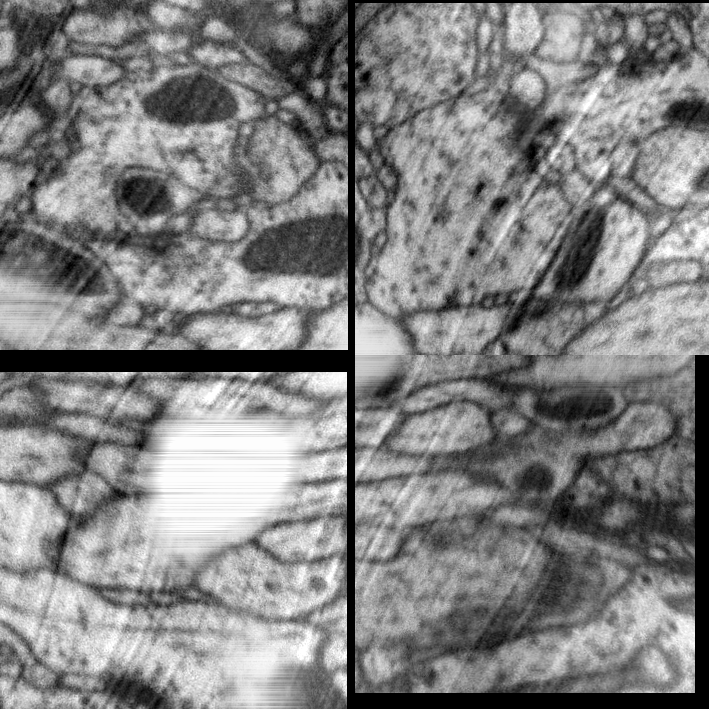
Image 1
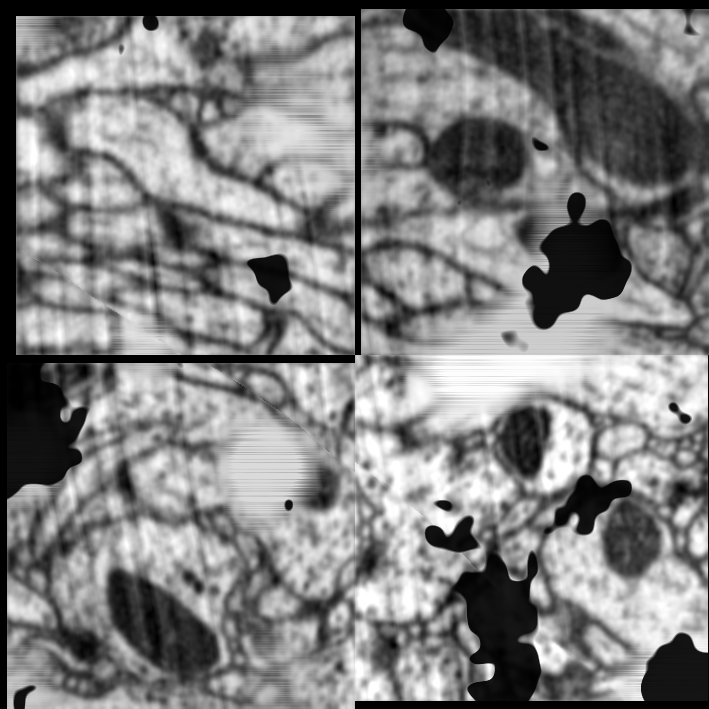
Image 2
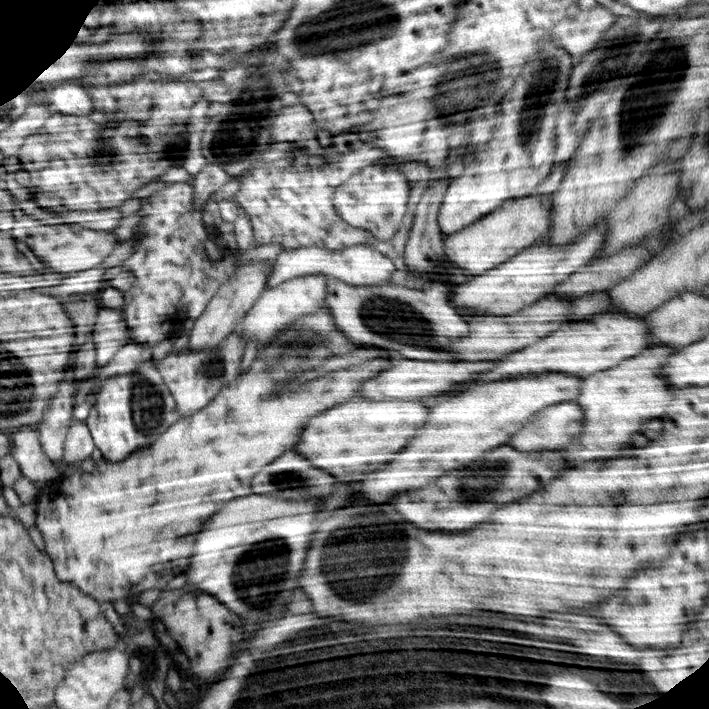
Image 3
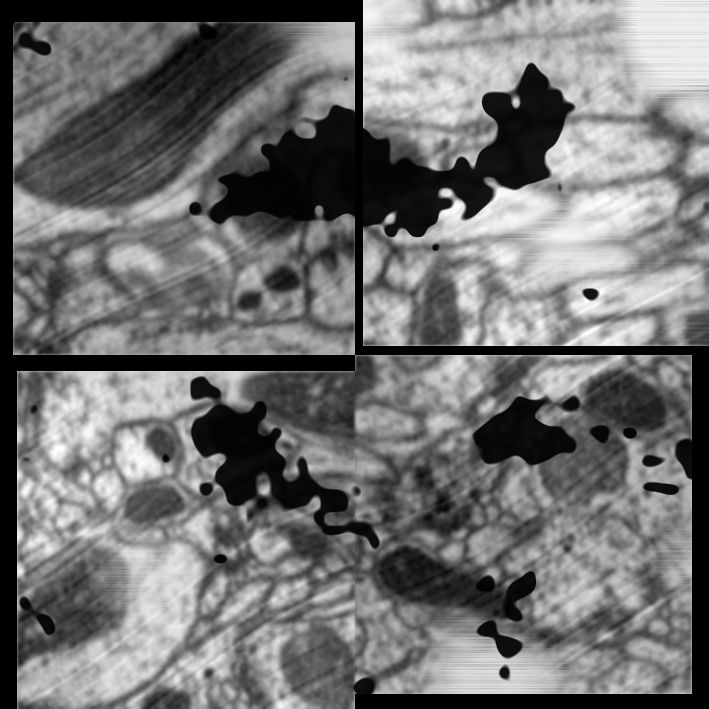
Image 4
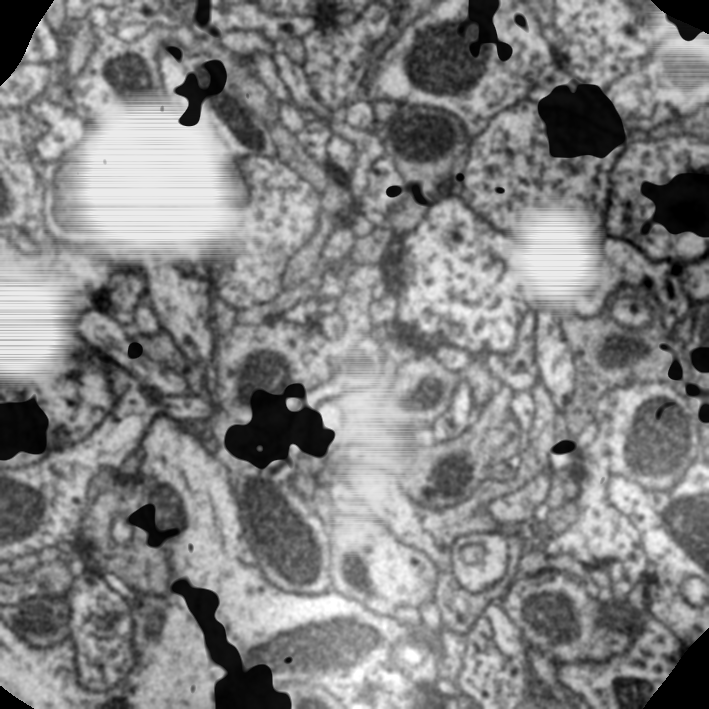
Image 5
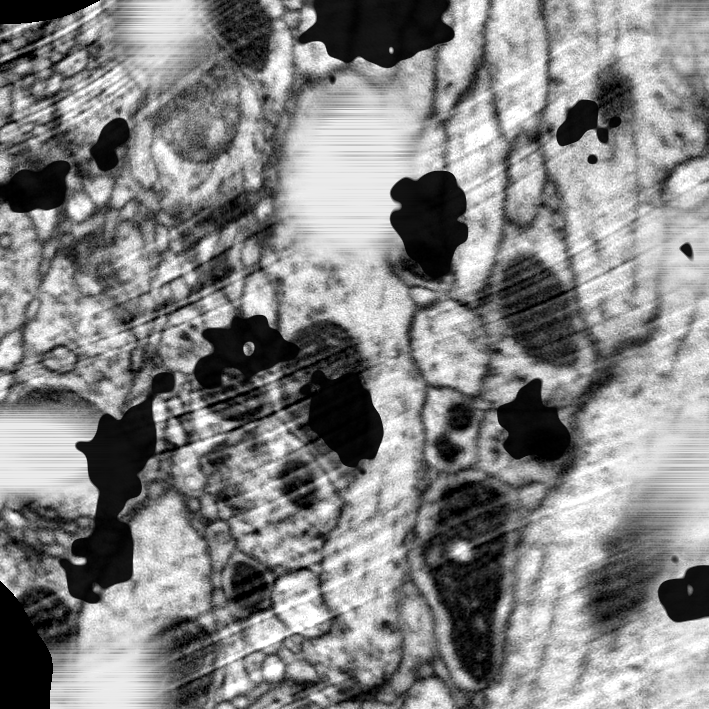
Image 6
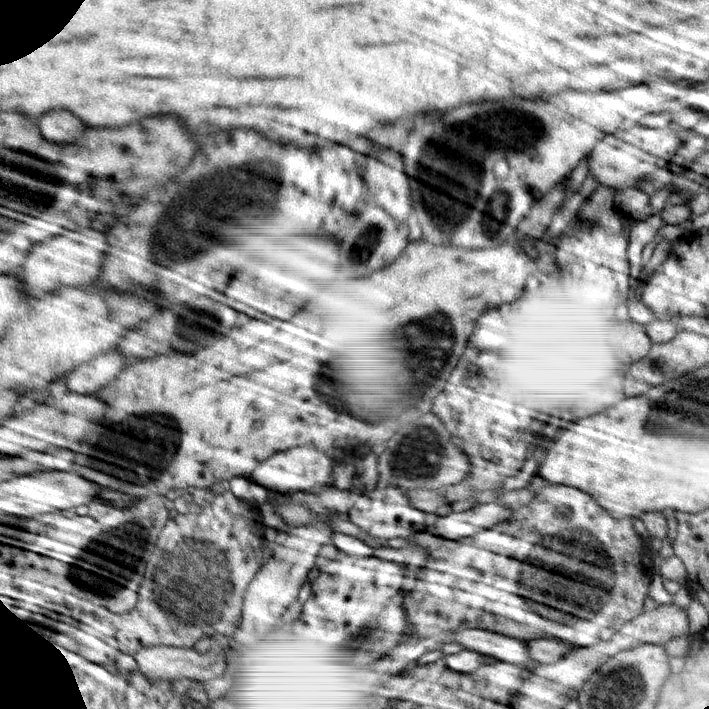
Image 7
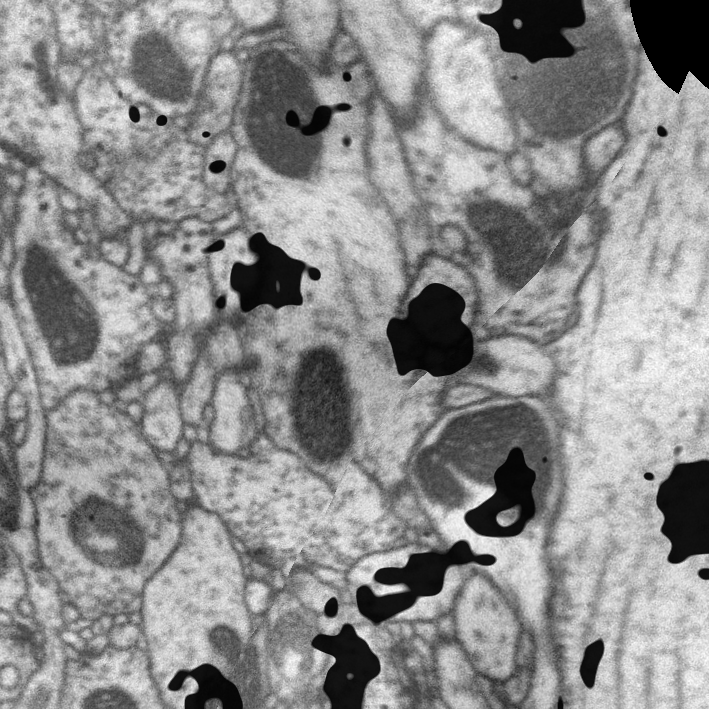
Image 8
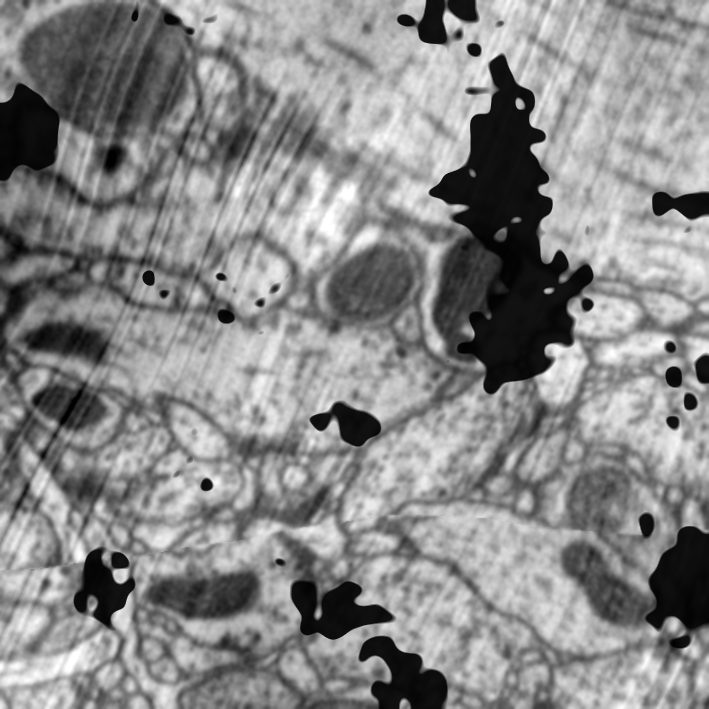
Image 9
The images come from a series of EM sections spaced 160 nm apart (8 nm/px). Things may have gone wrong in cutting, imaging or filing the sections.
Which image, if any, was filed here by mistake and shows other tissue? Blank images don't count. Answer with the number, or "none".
5

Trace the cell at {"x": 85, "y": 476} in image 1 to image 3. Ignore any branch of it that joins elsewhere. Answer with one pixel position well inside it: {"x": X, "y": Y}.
{"x": 681, "y": 320}

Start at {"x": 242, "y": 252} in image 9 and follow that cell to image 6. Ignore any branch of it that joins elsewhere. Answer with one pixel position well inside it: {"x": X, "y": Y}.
{"x": 448, "y": 343}

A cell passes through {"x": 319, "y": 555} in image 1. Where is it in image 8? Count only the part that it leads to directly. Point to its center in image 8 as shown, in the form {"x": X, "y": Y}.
{"x": 460, "y": 82}

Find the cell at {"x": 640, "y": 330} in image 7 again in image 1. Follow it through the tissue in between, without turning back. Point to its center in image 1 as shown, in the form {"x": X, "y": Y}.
{"x": 662, "y": 273}

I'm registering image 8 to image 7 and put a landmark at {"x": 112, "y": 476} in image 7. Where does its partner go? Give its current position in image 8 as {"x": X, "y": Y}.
{"x": 263, "y": 95}

